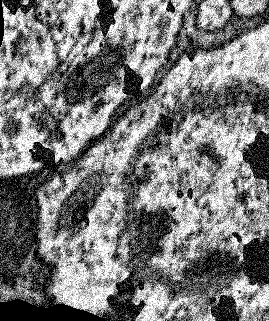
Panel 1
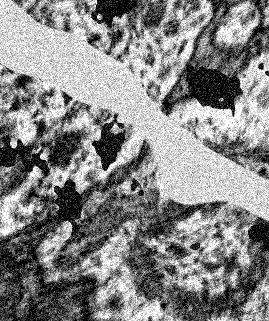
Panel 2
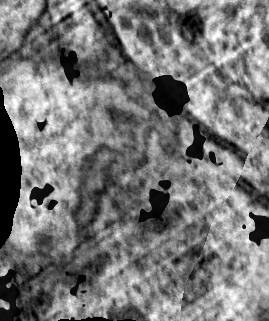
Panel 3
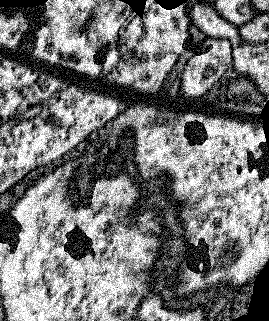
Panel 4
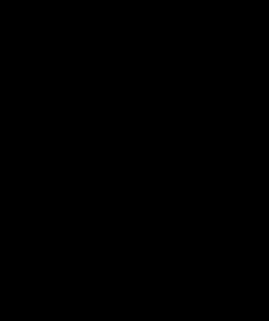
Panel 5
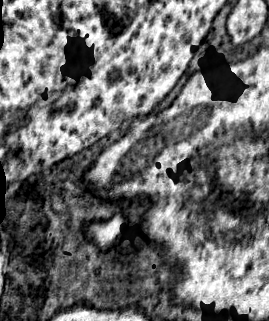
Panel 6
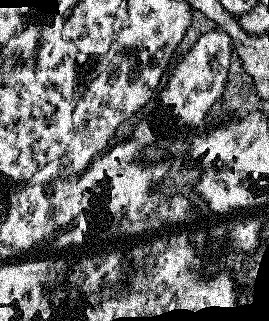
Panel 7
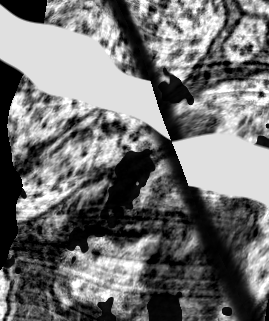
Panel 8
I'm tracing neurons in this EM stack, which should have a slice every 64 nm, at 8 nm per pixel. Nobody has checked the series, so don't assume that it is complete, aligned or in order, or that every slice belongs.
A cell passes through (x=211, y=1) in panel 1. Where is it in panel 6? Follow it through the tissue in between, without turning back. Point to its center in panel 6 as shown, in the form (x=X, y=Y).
(x=250, y=16)

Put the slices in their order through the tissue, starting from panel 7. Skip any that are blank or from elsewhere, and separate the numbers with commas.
7, 3, 4, 8, 6, 2, 1

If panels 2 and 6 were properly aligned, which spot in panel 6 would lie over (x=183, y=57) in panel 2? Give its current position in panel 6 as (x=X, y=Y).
(x=202, y=25)

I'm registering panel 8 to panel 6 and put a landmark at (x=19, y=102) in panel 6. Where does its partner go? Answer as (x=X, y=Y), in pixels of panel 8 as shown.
(x=19, y=152)

